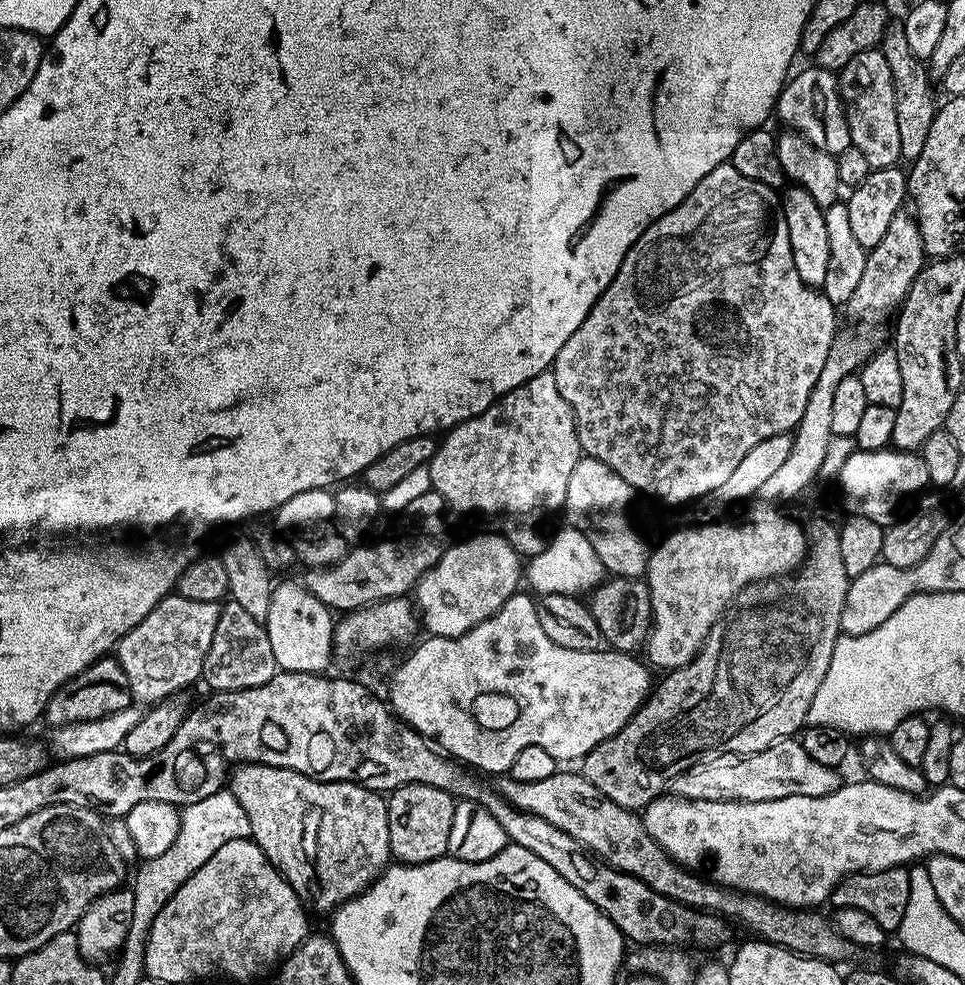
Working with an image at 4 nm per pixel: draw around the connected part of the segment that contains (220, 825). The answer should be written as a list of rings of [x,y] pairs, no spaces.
[[[229,790],[215,792],[210,794],[210,798],[202,798],[202,802],[187,805],[180,812],[180,829],[170,848],[158,854],[158,858],[141,863],[136,885],[130,888],[134,894],[134,914],[128,928],[136,928],[136,924],[152,924],[158,910],[166,906],[168,899],[208,861],[214,850],[226,846],[226,842],[247,840],[249,837],[250,819]]]

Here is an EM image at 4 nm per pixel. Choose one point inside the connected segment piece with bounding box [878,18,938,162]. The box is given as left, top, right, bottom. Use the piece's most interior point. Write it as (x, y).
(914, 105)

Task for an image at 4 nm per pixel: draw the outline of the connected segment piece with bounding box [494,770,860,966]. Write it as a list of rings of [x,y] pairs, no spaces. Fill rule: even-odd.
[[[558,770],[550,774],[550,778],[542,778],[538,782],[518,782],[510,774],[500,774],[495,777],[494,788],[518,810],[544,818],[550,826],[558,826],[558,830],[570,834],[570,838],[574,838],[593,857],[619,872],[638,878],[638,882],[646,882],[650,890],[658,890],[658,894],[674,902],[713,912],[733,925],[741,924],[746,931],[752,932],[748,934],[753,937],[797,952],[800,956],[827,960],[837,966],[844,966],[844,963],[848,964],[854,957],[860,956],[854,941],[847,940],[820,910],[787,908],[784,904],[776,904],[749,892],[725,888],[715,880],[685,868],[667,850],[658,846],[656,839],[646,830],[643,819],[633,809],[618,806],[618,802],[606,798],[606,794],[596,789],[587,776],[576,772]]]

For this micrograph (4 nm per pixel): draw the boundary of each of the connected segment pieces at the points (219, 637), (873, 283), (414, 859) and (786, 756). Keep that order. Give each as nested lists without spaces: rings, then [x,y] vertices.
[[[233,600],[225,601],[221,605],[211,648],[203,662],[203,683],[206,682],[215,693],[236,692],[268,682],[277,671],[274,650],[263,623],[254,620],[240,604]]]
[[[901,210],[894,214],[890,227],[882,237],[878,246],[867,249],[866,266],[862,270],[862,278],[855,288],[850,302],[846,306],[856,320],[874,320],[878,316],[895,313],[903,304],[914,278],[924,269],[926,253],[922,246],[920,226],[916,223],[915,215]]]
[[[407,784],[395,788],[387,797],[388,825],[390,826],[390,850],[401,864],[425,864],[448,856],[450,826],[454,826],[454,810],[457,801],[446,790],[438,790],[429,784]]]
[[[789,738],[779,740],[774,746],[755,752],[753,756],[738,758],[735,752],[713,754],[674,777],[670,792],[684,800],[706,802],[766,802],[791,796],[825,796],[840,788],[840,774],[835,768],[814,762],[799,739]]]

